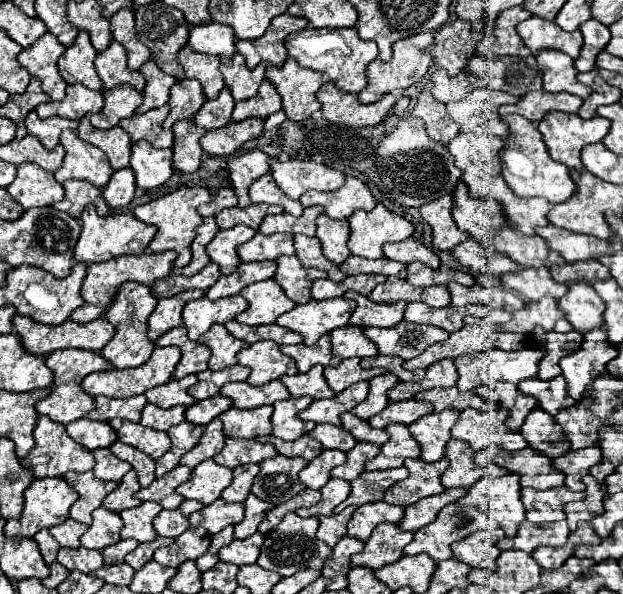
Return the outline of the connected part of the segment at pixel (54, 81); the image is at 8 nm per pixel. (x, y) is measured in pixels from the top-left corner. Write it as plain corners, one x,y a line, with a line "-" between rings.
46,33
34,45
22,49
22,53
18,55
20,65
32,77
38,77
42,81
42,91
50,95
52,101
60,101
66,95
64,91
68,83
60,77
56,67
56,61
64,53
64,49
66,47
52,33

